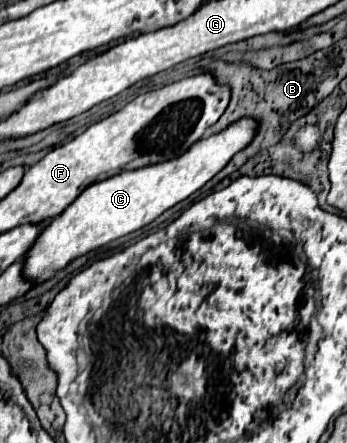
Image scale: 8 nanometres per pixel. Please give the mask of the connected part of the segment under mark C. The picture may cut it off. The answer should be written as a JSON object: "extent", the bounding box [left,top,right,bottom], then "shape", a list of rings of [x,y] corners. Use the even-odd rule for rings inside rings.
{"extent":[25,117,261,283],"shape":[[[243,117],[221,133],[199,139],[181,157],[133,171],[123,171],[115,177],[109,177],[107,181],[91,185],[71,203],[71,209],[65,209],[59,217],[55,217],[51,225],[47,225],[45,231],[37,237],[35,245],[25,255],[25,277],[29,277],[33,283],[47,281],[71,259],[149,225],[163,211],[201,189],[231,161],[233,155],[251,145],[259,133],[259,125],[261,123],[257,119]]]}

